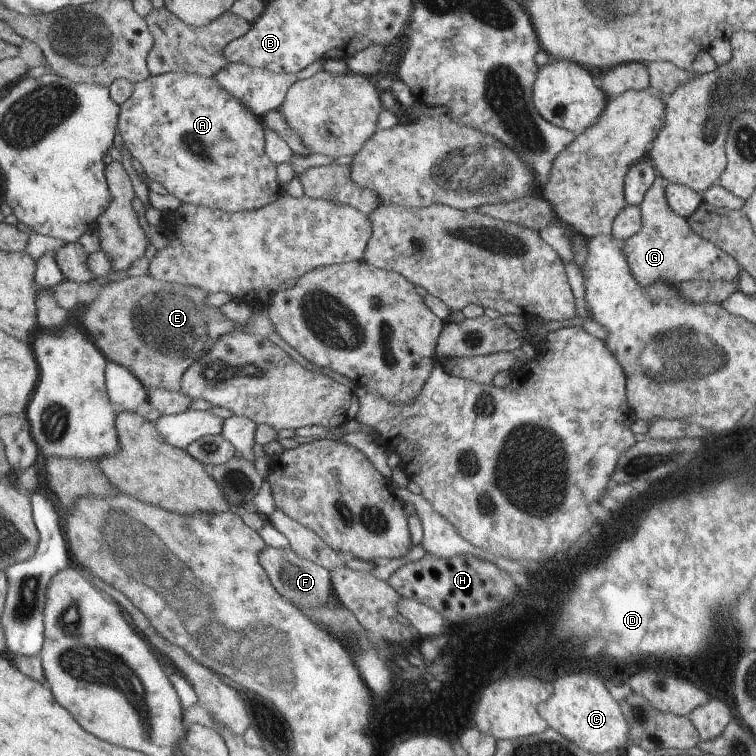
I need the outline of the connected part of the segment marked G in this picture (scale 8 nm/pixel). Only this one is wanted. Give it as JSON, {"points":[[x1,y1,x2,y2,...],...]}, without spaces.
{"points":[[656,175,651,186,638,204,641,209,641,230,631,235,623,244,625,258,639,285,648,287,660,281,677,286,685,281,723,281,737,283,740,264,712,242,695,234,687,221,669,208,665,188,669,182]]}

